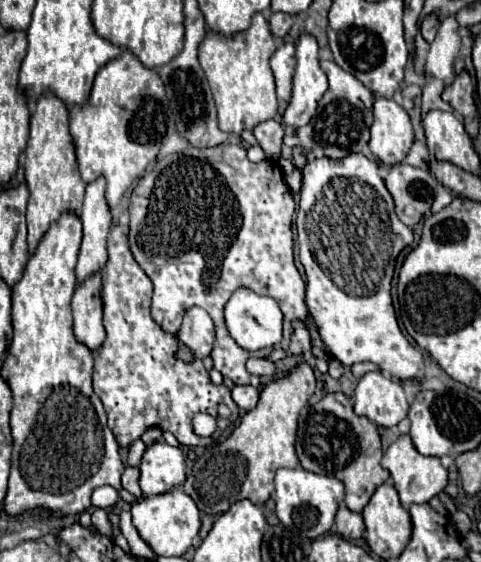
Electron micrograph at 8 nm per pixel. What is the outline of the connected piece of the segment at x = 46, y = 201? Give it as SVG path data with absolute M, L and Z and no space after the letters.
M44 94L30 116L30 138L26 146L26 162L24 174L30 190L26 222L28 222L28 252L34 254L42 236L62 214L80 216L84 188L86 184L80 180L78 164L76 164L76 148L72 144L72 136L68 132L68 108L52 94Z

